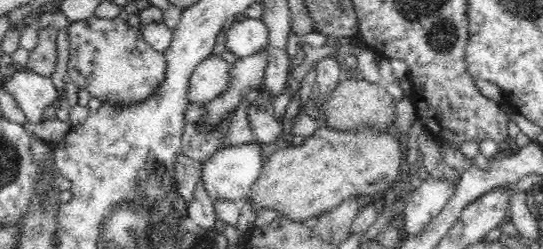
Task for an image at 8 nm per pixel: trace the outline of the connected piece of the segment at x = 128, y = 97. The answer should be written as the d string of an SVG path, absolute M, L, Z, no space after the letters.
M89 17L89 19L71 23L68 35L70 42L68 76L76 86L87 91L89 97L97 97L102 103L112 103L119 106L133 105L133 103L145 101L151 95L155 95L165 82L168 67L165 56L160 51L155 51L144 41L139 28L130 26L123 19Z

